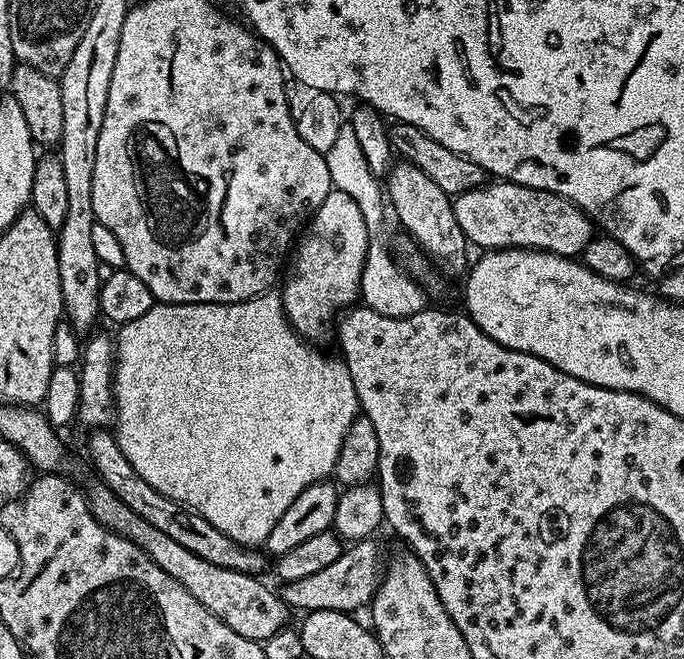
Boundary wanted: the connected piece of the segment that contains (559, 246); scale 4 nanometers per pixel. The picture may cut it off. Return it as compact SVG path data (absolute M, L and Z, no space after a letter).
M485 183L482 188L455 197L452 209L469 245L477 244L480 250L537 248L539 252L576 258L584 253L586 242L590 242L594 235L591 218L574 202L553 192L521 184Z

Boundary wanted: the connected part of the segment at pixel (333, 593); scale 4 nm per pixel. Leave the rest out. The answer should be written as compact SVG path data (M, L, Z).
M375 539L355 541L351 546L345 547L338 558L338 562L330 562L330 566L318 570L318 574L309 574L307 578L287 581L279 589L281 599L289 609L307 614L314 610L338 610L349 614L359 613L359 608L367 609L376 594L382 575L382 556Z

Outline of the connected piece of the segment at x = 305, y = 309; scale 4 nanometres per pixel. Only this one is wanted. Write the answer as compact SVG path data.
M328 192L322 206L312 213L291 249L282 276L284 289L278 292L284 317L302 339L321 342L331 332L333 335L334 321L357 303L368 253L368 238L366 222L362 218L362 210L358 210L358 202L345 192Z

